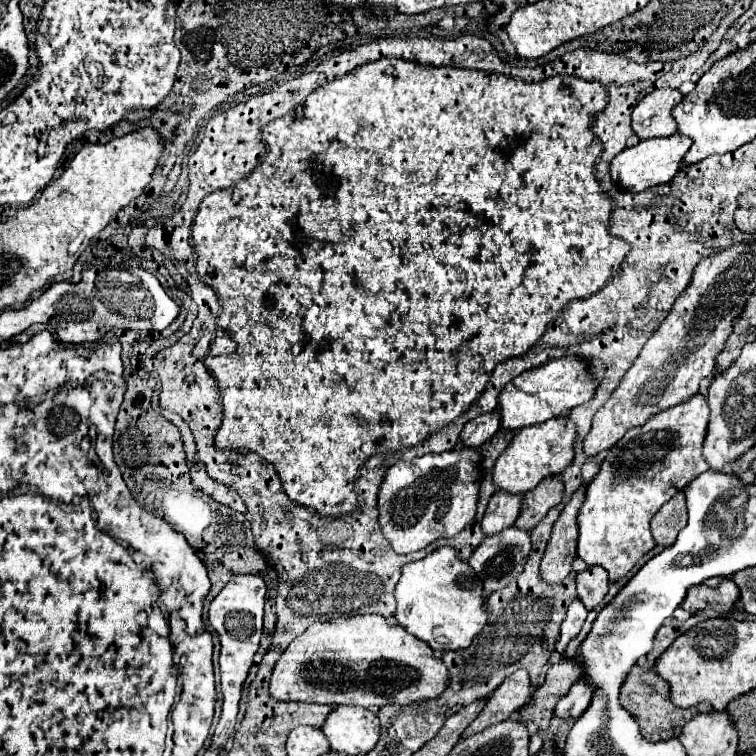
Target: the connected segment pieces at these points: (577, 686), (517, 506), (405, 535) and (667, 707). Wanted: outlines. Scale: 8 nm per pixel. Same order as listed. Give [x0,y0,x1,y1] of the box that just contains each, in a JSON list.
[[555,678,593,720],[481,490,523,536],[379,448,481,554],[619,666,711,742]]

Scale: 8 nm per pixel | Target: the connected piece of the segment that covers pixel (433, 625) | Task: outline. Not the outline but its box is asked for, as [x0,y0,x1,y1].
[395,546,489,652]

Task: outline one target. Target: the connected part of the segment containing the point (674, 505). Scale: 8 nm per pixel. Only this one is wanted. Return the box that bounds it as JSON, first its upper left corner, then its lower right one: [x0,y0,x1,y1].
[651,492,687,548]

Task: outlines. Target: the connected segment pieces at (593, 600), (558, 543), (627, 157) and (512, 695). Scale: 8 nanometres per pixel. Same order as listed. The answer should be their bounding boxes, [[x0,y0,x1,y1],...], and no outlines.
[[577,566,609,610],[541,486,587,584],[611,134,691,192],[463,670,531,736]]

